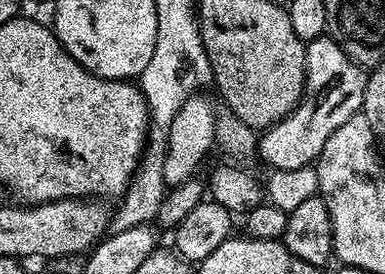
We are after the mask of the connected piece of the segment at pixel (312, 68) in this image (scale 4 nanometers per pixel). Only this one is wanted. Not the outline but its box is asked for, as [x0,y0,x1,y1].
[258,36,368,170]

